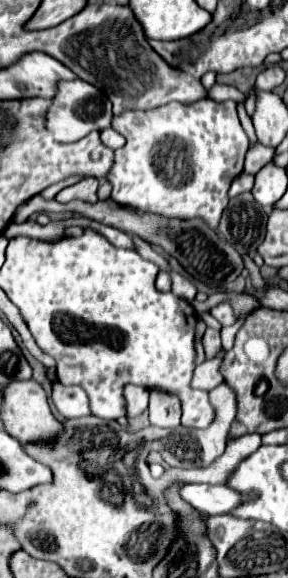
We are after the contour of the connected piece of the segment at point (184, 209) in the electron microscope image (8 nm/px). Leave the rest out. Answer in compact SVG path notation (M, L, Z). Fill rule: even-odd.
M209 97L187 105L173 101L153 111L127 111L115 115L113 127L127 137L125 147L115 151L115 165L107 179L113 185L113 201L167 219L199 217L209 225L209 229L219 229L221 215L229 203L229 187L243 173L243 159L249 149L249 137L239 123L235 101L217 103ZM181 165L187 165L187 173L177 173L177 167Z

